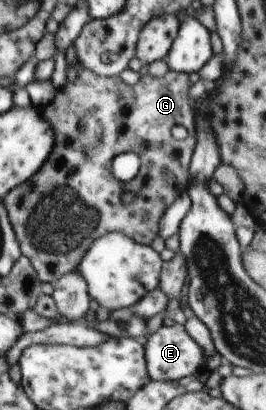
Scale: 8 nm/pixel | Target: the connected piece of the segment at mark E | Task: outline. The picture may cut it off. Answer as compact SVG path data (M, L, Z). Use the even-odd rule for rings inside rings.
M175 324L172 327L161 326L154 334L147 337L145 361L148 376L153 381L179 381L184 377L195 375L203 368L205 361L204 351L186 332L184 325Z

